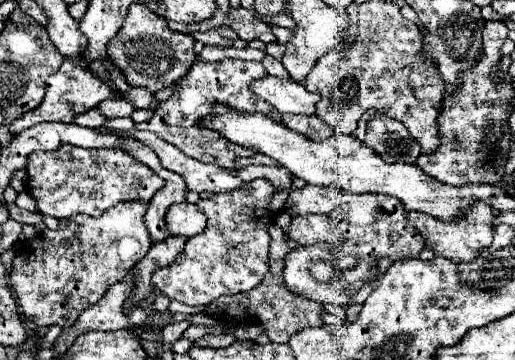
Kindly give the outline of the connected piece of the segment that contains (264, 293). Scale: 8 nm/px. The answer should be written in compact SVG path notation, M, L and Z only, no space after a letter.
M276 224L270 226L270 236L272 236L272 246L270 246L270 270L268 270L268 276L264 276L264 280L256 288L252 288L248 292L233 296L222 296L222 298L214 300L214 302L210 303L210 308L212 308L212 314L216 314L222 322L232 322L232 324L238 324L238 326L260 322L260 324L266 326L266 334L268 334L268 338L272 342L284 344L284 342L290 340L290 336L294 336L296 332L300 332L304 328L322 326L324 322L322 322L320 314L326 312L326 310L318 302L312 302L312 300L298 298L298 296L290 294L290 290L286 288L284 278L282 278L284 260L286 260L286 254L290 252L288 246L286 246L286 238L284 238L282 230Z

